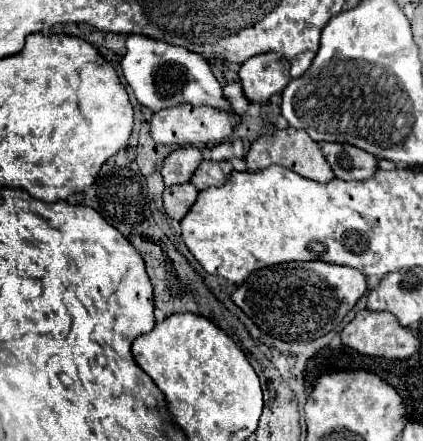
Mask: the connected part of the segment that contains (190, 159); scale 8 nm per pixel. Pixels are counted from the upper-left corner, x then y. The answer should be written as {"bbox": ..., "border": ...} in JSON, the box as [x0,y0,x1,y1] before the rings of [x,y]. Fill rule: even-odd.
{"bbox":[161,147,201,185],"border":[[[179,147],[171,151],[161,167],[161,175],[165,185],[187,183],[201,163],[201,151],[197,147]]]}

